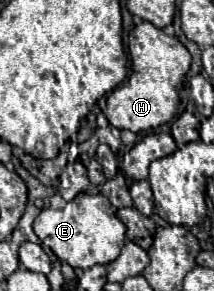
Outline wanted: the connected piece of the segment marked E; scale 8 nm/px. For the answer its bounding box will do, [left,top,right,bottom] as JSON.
[34,193,126,269]

